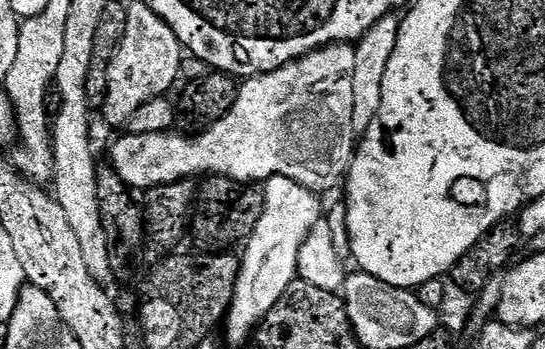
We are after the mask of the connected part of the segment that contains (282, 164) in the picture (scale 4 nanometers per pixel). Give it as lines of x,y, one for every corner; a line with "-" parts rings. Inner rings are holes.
352,43
348,44
327,44
323,48
317,48
313,52
308,52
306,56
301,56
297,60
292,60
290,64
285,64
279,70
274,72
265,72
262,76
250,76
237,89
237,97
235,98
235,106
231,106
229,113
225,115
219,122
215,122
210,128
198,131
193,135
180,134
181,136
173,136
172,131
156,132
155,134
124,134
109,148
108,163
119,174
119,178
123,178
123,182
130,189
148,190
159,186
160,184
170,184
171,182
179,182
180,180
188,180
190,178
208,177
210,174
214,176
228,176
231,180
240,180
242,182
264,182
270,180
273,176
282,176
283,178
291,178
291,182
297,182
299,186
303,186
307,190
318,194
329,192
333,187
340,185
345,177
349,174
349,167
353,161
355,151
355,133
351,126
351,109
355,103
355,98
351,91
351,81
355,78
355,47

